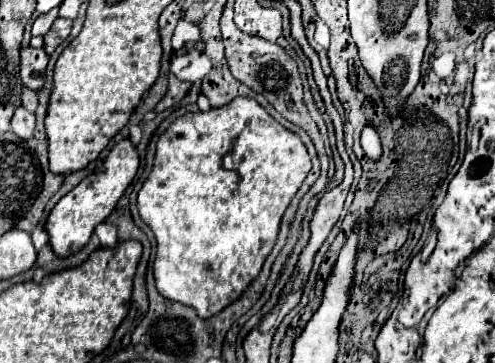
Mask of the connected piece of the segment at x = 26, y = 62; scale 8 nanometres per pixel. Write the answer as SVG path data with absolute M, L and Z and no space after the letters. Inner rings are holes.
M23 47L21 49L21 63L19 63L19 77L25 87L41 89L43 87L43 71L49 63L49 55L43 49Z

